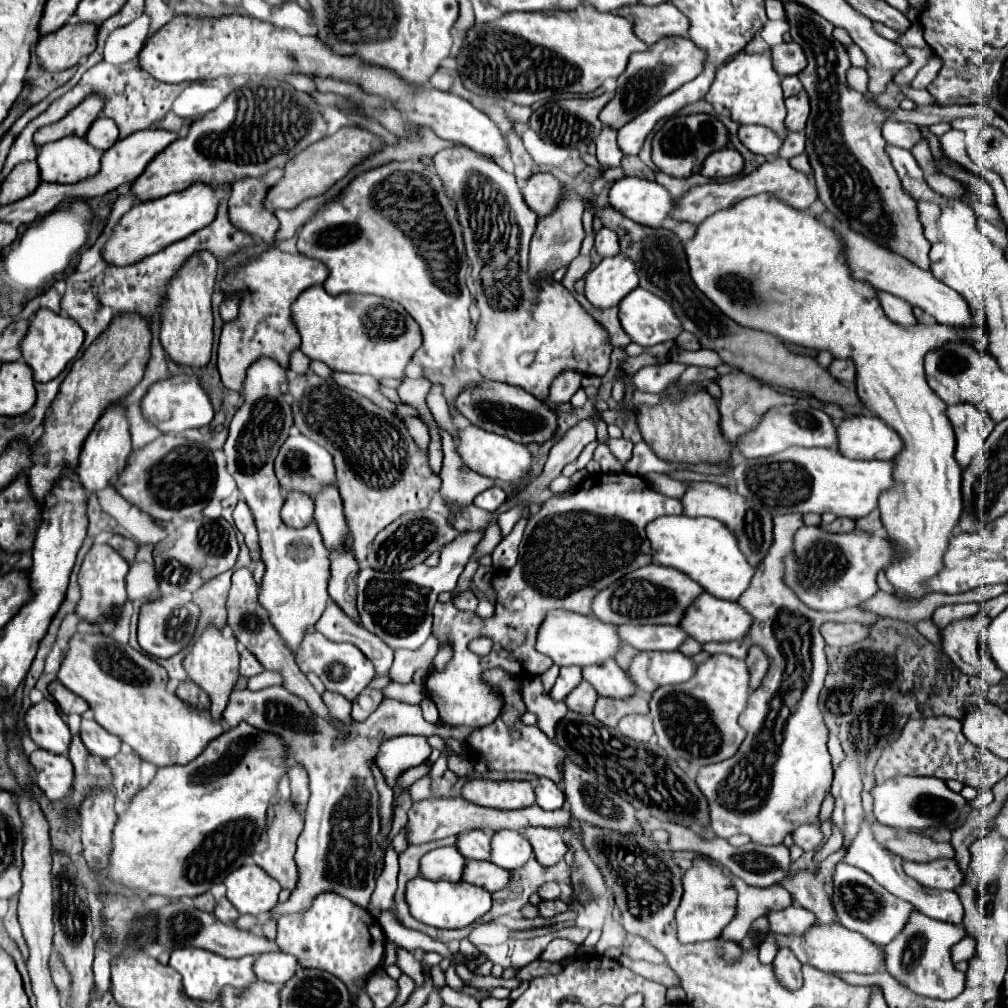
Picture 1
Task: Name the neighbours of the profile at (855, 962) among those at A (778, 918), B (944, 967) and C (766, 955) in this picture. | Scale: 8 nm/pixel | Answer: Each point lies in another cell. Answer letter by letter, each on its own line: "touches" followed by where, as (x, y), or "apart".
A: touches (796, 936)
B: touches (883, 957)
C: touches (776, 941)

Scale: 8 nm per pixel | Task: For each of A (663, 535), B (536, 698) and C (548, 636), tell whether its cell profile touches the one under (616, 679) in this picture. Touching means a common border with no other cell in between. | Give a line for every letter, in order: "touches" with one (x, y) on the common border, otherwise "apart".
A: apart
B: apart
C: touches (600, 663)

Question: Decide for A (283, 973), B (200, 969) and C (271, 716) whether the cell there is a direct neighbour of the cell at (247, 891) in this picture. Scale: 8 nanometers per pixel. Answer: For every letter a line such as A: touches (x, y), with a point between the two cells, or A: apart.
A: apart
B: apart
C: touches (271, 909)

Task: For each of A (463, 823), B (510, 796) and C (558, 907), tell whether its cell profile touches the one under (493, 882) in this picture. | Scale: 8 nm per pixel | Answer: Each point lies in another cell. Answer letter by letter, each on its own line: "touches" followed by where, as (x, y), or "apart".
A: apart
B: apart
C: apart

